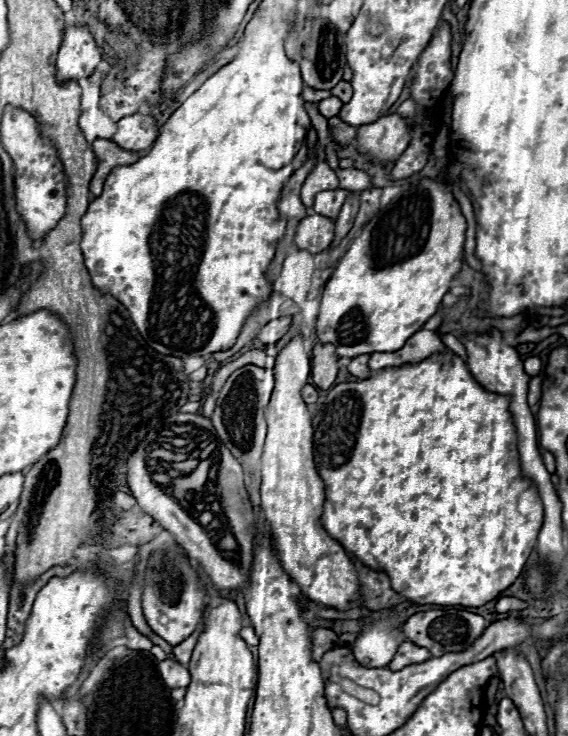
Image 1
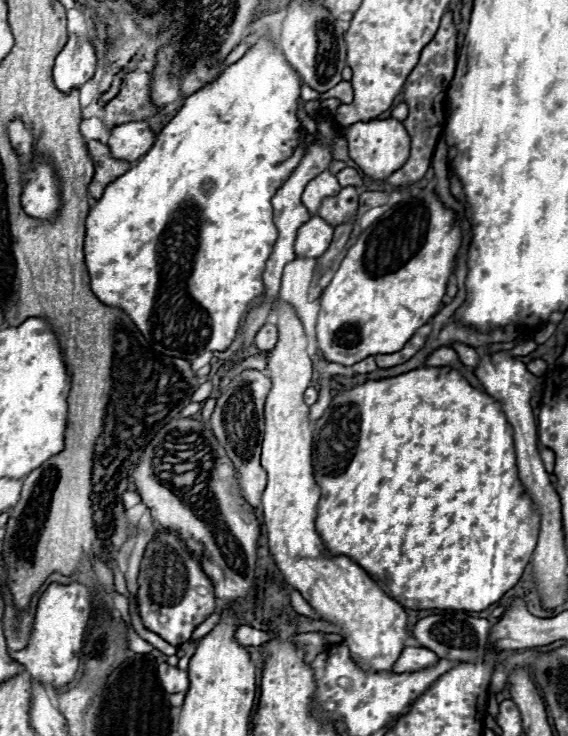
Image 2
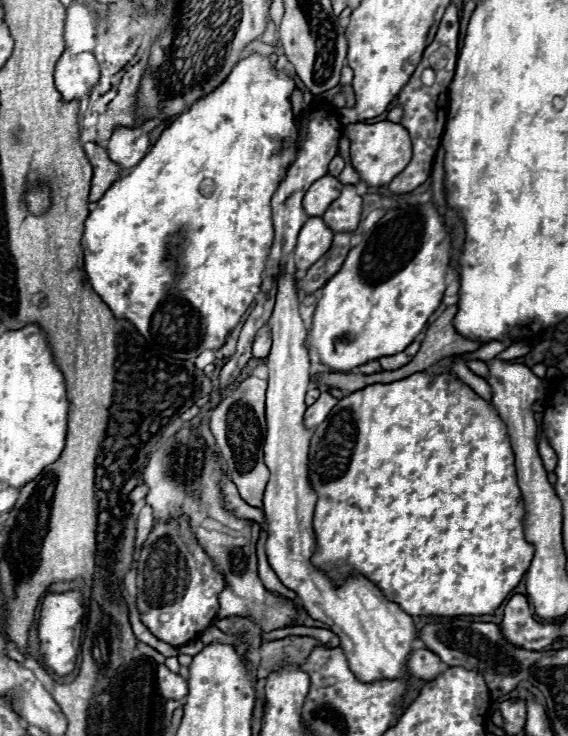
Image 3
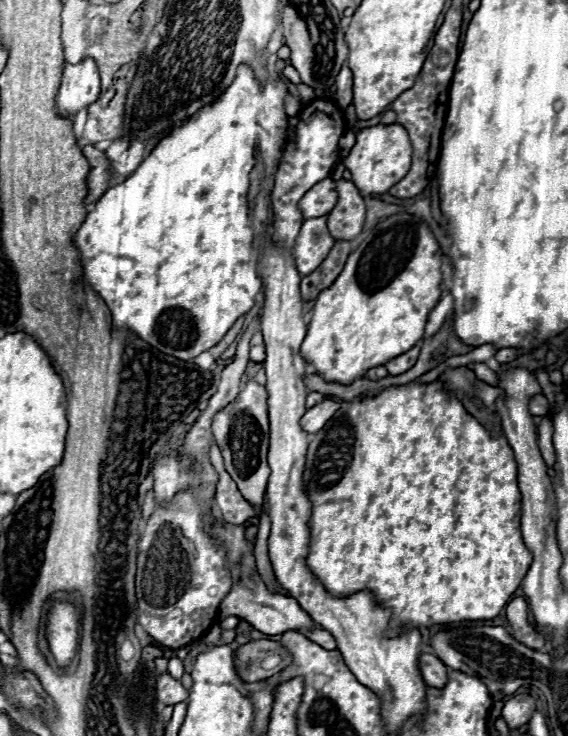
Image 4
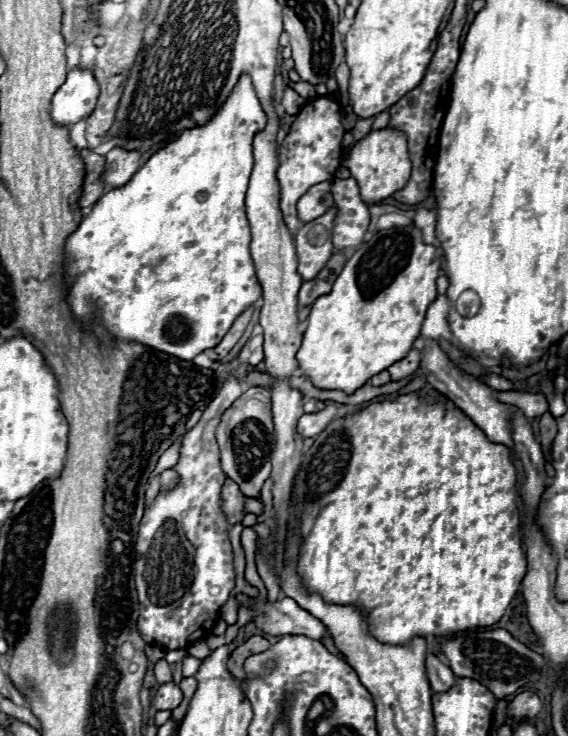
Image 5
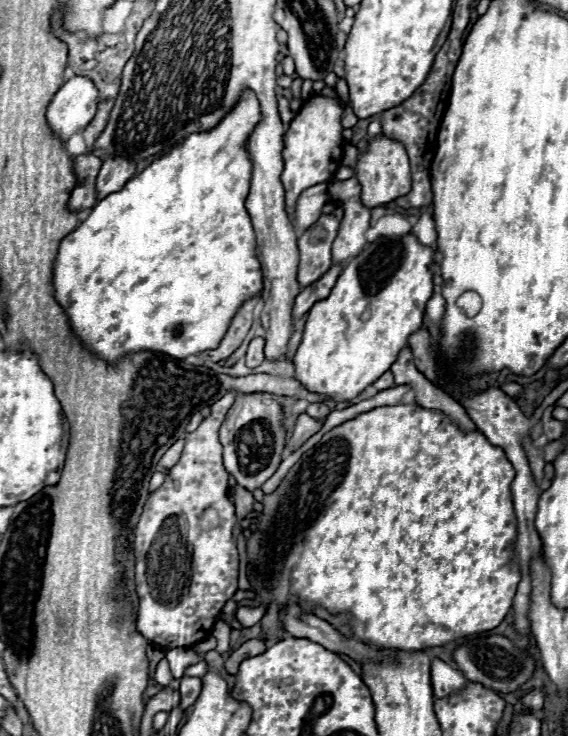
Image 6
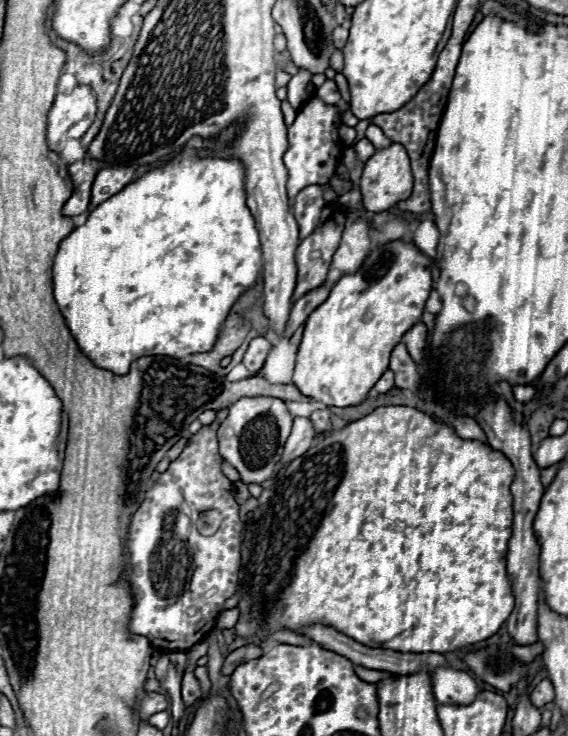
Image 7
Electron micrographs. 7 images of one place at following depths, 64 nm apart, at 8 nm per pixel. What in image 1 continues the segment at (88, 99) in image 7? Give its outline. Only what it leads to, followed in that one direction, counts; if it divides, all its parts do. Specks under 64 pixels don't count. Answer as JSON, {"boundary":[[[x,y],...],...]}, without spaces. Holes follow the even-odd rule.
{"boundary":[[[72,26],[64,32],[64,42],[56,58],[56,80],[66,84],[70,80],[88,78],[100,62],[100,52],[84,26]]]}

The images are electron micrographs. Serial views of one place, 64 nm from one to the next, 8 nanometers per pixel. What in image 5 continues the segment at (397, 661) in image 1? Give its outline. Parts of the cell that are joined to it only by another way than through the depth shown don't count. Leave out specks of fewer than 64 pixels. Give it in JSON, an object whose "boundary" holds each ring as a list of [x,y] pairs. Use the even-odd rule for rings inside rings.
{"boundary":[[[428,654],[426,658],[426,672],[428,672],[428,682],[432,692],[448,692],[456,684],[456,676],[450,666],[446,666],[438,656]]]}

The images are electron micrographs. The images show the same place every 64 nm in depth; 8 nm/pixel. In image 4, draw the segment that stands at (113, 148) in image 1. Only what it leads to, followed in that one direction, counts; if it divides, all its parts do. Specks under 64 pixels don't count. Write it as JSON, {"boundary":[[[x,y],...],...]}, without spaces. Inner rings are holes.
{"boundary":[[[84,146],[82,148],[86,160],[90,162],[90,174],[88,174],[88,196],[84,198],[84,204],[96,202],[106,190],[110,182],[110,164],[104,152],[96,150],[94,146]]]}

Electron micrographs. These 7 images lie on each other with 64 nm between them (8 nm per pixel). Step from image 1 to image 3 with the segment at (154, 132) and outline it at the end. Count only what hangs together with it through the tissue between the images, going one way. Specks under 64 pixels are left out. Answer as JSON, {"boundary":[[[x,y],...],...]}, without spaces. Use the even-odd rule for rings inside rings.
{"boundary":[[[118,128],[108,144],[108,156],[122,168],[134,168],[148,152],[148,134],[142,134],[140,128]]]}

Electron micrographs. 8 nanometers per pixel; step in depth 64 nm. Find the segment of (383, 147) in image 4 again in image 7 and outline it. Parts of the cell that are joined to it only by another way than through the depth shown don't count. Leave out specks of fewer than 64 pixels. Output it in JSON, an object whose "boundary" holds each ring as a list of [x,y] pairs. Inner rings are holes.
{"boundary":[[[392,144],[384,150],[376,150],[376,154],[364,164],[364,174],[360,178],[360,190],[364,198],[364,208],[368,212],[386,212],[392,206],[396,206],[402,200],[408,200],[412,194],[412,170],[410,170],[410,158],[402,144]]]}

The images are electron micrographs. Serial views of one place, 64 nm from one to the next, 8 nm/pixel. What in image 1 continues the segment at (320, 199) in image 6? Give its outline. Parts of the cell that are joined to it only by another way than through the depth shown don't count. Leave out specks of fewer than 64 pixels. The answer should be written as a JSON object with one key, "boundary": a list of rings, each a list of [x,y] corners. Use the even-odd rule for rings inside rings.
{"boundary":[[[320,160],[320,164],[316,164],[316,168],[310,172],[308,180],[302,184],[302,202],[310,208],[314,204],[314,198],[318,192],[326,192],[326,190],[336,190],[338,188],[338,176],[334,174],[334,170]]]}

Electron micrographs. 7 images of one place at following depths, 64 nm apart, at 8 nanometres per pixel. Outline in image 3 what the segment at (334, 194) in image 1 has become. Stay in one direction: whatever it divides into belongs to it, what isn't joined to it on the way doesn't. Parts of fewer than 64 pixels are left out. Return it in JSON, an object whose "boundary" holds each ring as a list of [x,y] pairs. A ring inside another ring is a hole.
{"boundary":[[[344,184],[340,190],[340,198],[330,204],[330,208],[322,214],[326,226],[332,232],[354,232],[360,224],[362,216],[362,196],[356,194],[354,184]]]}

